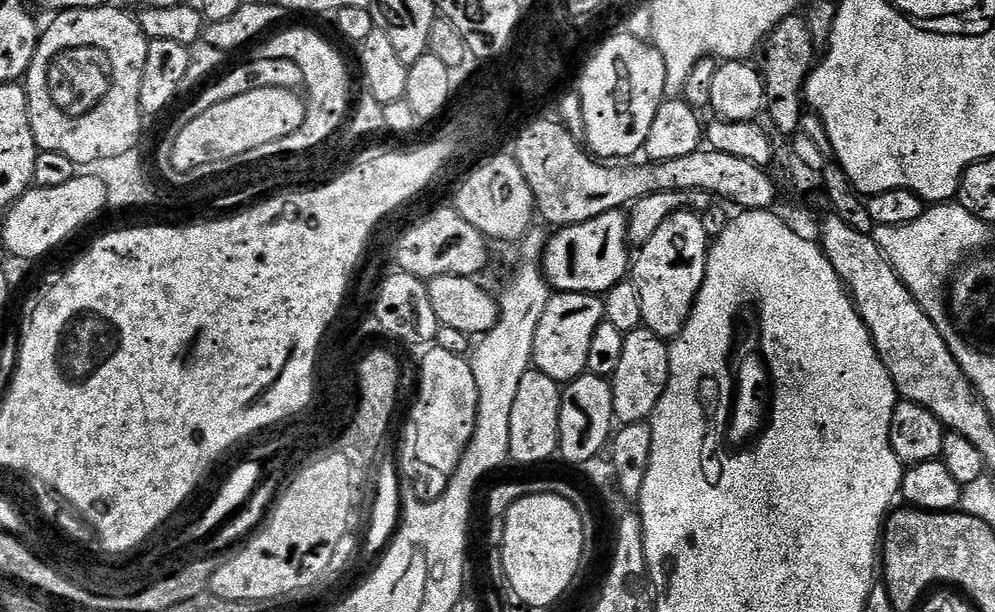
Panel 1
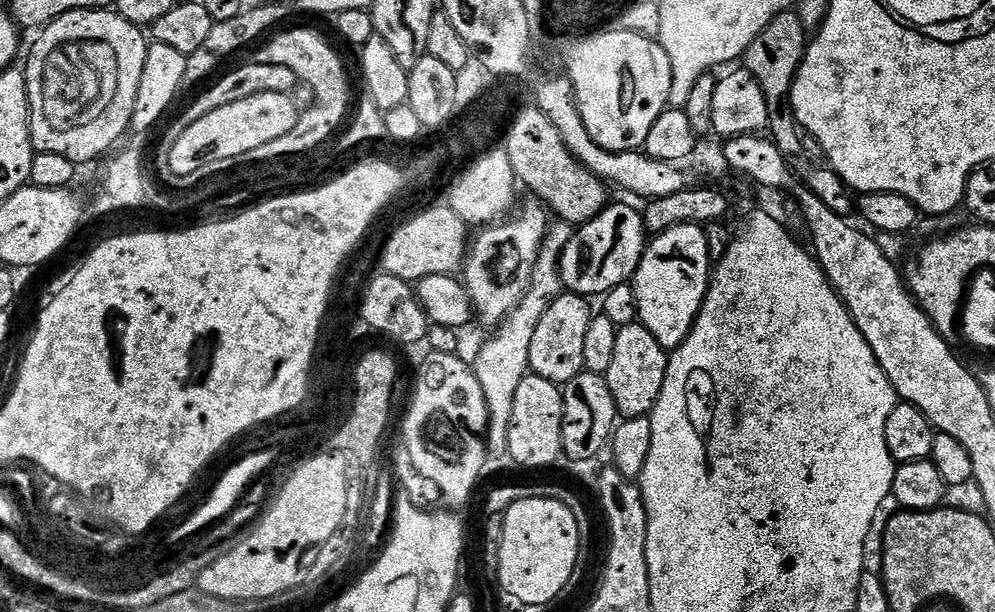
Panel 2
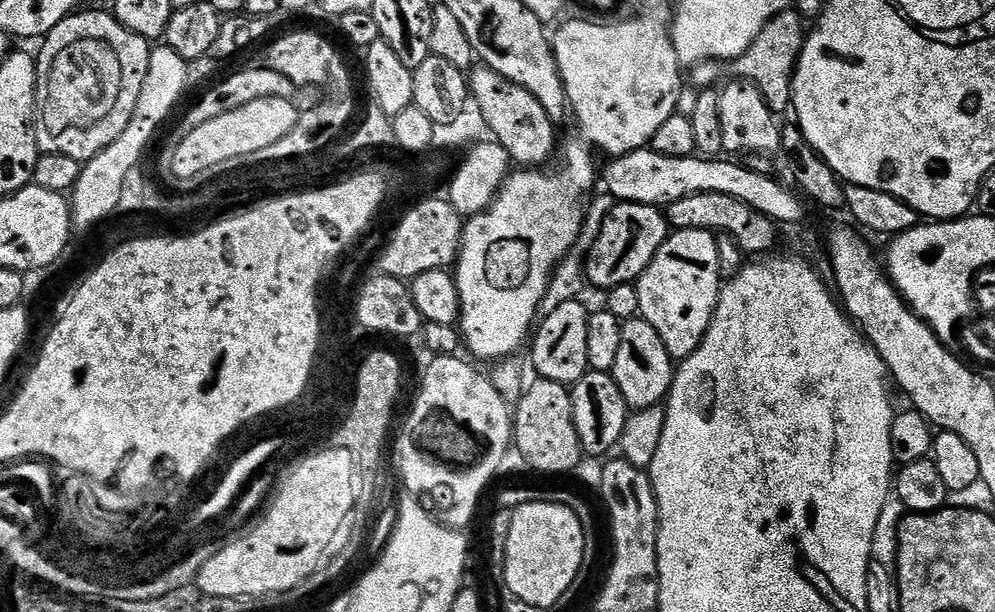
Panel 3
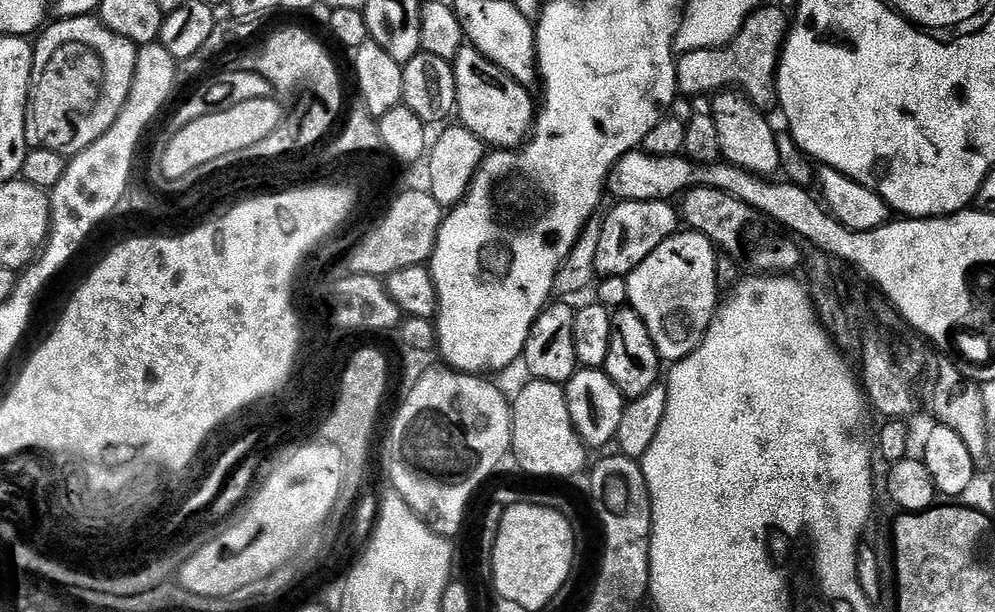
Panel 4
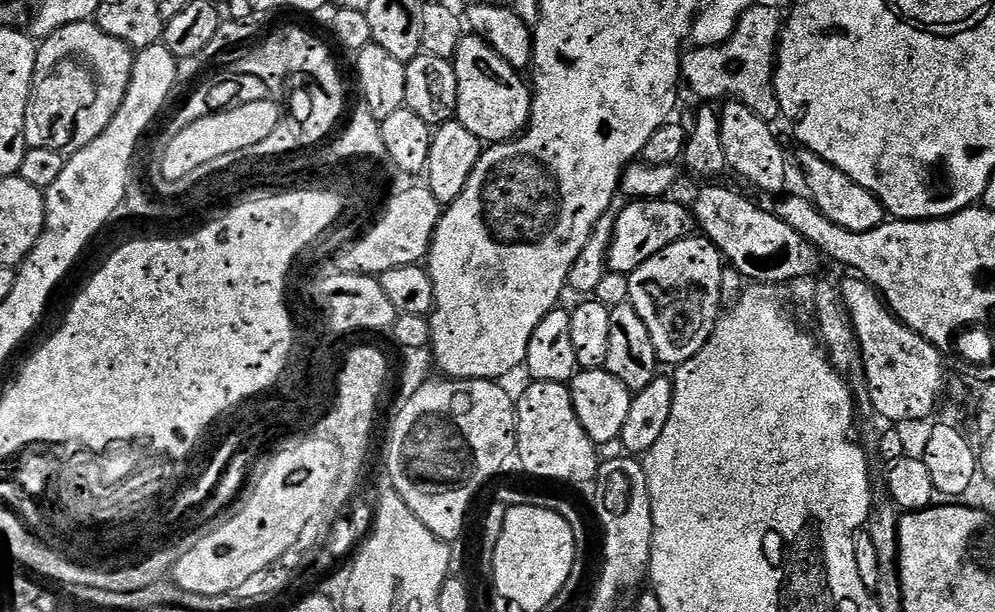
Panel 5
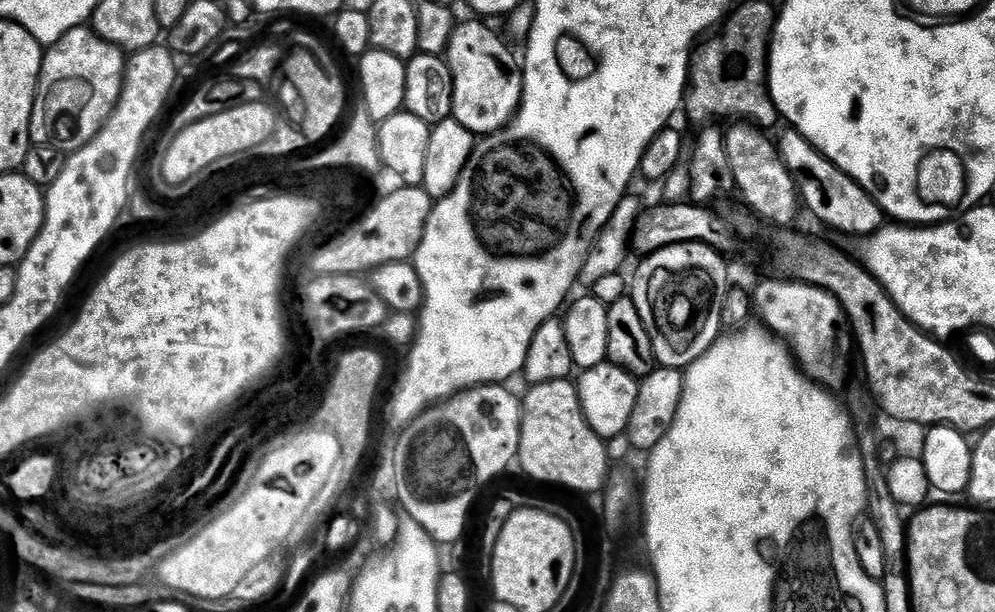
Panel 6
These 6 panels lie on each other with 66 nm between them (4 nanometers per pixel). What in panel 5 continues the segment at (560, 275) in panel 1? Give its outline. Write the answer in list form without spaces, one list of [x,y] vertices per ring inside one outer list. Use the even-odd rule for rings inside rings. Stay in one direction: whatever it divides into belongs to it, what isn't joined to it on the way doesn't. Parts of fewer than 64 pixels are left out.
[[[673,198],[659,200],[632,200],[625,203],[614,224],[614,234],[608,251],[608,267],[613,272],[632,273],[654,254],[666,250],[674,242],[685,239],[694,224],[694,217]],[[688,227],[690,229],[688,229]]]

